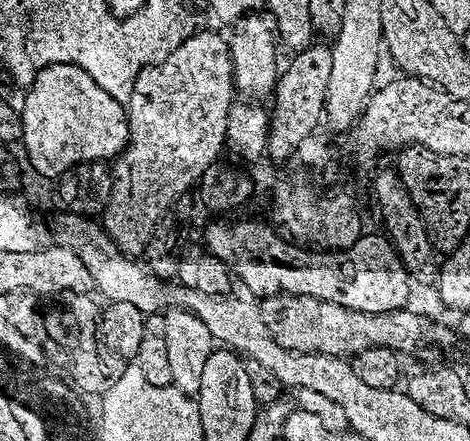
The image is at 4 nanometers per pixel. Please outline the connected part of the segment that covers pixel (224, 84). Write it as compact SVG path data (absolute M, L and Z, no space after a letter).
M199 29L191 34L188 40L184 40L179 46L165 55L161 61L155 60L149 66L144 67L136 76L136 80L132 84L132 96L128 103L128 117L130 120L130 140L126 144L125 150L113 159L112 173L112 192L104 207L104 227L106 233L110 235L112 241L118 248L130 256L138 256L146 249L146 241L152 236L152 230L156 226L156 222L160 220L168 211L170 206L183 194L191 189L199 181L202 174L208 167L219 161L218 153L223 153L226 144L226 125L230 123L230 107L236 101L236 91L234 89L234 59L230 56L230 48L225 37L221 38L218 34L213 34L210 30Z

